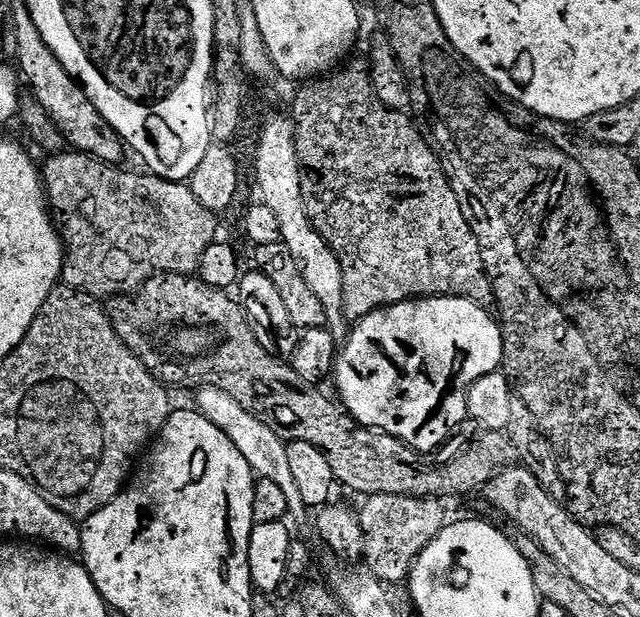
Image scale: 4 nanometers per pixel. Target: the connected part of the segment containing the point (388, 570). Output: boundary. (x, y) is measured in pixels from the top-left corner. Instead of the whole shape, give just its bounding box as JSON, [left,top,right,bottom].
[359,495,447,587]

